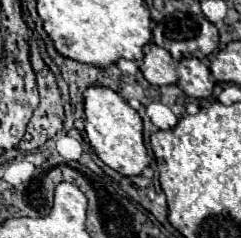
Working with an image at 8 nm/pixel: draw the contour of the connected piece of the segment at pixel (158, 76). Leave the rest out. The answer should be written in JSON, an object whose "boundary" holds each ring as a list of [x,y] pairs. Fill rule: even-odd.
{"boundary":[[[148,43],[144,47],[144,59],[140,71],[144,73],[150,85],[172,85],[178,81],[174,59],[164,47],[158,47],[156,43]]]}

